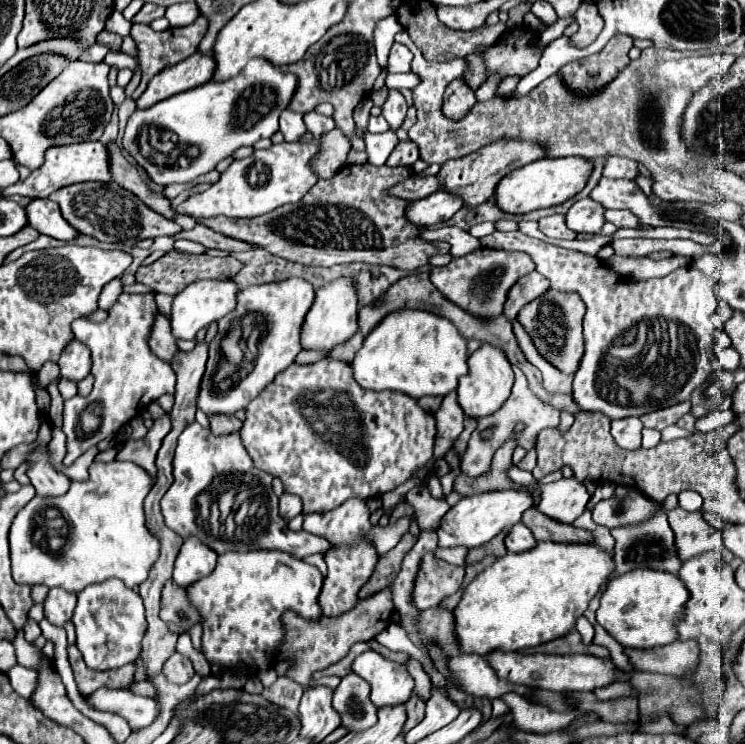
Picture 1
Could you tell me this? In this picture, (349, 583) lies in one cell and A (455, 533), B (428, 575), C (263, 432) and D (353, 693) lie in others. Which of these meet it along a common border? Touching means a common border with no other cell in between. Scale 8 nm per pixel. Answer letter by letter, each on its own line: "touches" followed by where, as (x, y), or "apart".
A: apart
B: apart
C: touches (337, 506)
D: apart

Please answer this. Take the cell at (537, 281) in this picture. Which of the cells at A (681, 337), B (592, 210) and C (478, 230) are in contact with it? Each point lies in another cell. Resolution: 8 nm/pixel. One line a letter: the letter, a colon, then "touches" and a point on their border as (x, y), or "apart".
A: touches (544, 277)
B: apart
C: apart

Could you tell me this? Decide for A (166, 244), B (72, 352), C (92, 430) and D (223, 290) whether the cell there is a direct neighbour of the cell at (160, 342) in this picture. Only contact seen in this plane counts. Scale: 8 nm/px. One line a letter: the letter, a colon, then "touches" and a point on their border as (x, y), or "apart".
A: apart
B: apart
C: touches (149, 344)
D: touches (171, 329)

